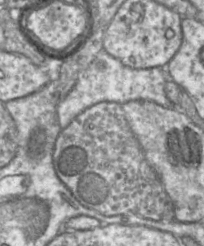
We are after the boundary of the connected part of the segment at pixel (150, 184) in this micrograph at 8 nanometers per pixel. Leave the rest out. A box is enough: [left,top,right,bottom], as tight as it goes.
[53,103,174,221]

